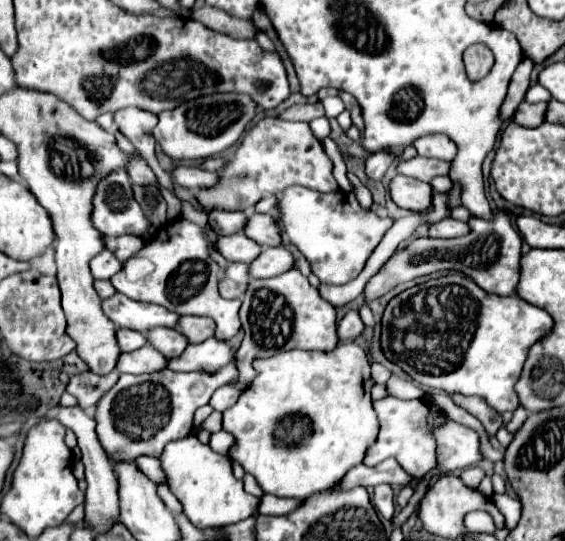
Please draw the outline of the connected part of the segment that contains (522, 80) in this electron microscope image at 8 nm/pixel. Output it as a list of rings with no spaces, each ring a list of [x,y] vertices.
[[[524,58],[515,69],[509,89],[507,89],[507,97],[501,105],[501,119],[509,121],[517,109],[517,105],[523,101],[525,91],[529,89],[529,75],[533,69],[534,63],[529,58]]]

